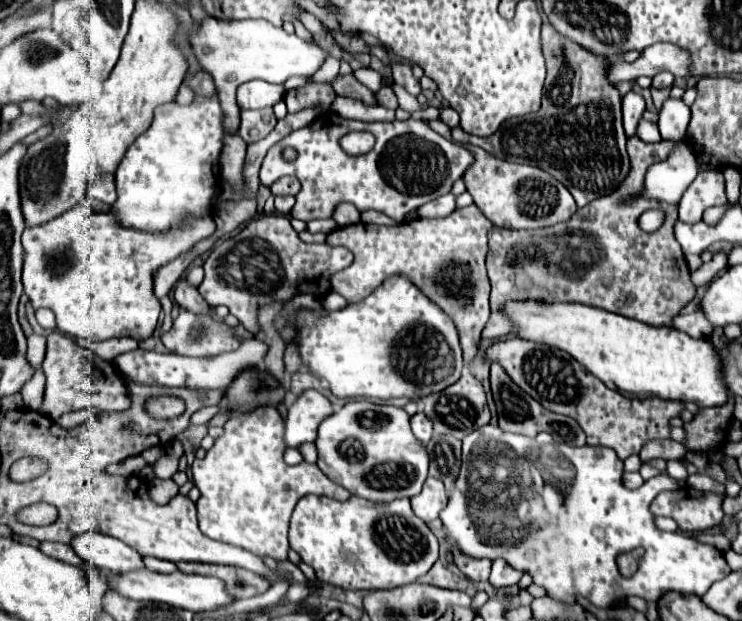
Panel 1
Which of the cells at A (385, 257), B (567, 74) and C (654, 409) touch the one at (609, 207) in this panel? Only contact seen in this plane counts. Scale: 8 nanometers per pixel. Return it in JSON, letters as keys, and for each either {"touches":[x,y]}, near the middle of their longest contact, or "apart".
{"A":{"touches":[485,324]},"B":{"touches":[619,184]},"C":{"touches":[502,337]}}

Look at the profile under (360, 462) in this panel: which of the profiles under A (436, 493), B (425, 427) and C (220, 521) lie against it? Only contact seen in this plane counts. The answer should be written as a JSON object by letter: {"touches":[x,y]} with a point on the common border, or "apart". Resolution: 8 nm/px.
{"A":{"touches":[421,488]},"B":{"touches":[414,434]},"C":{"touches":[331,480]}}

